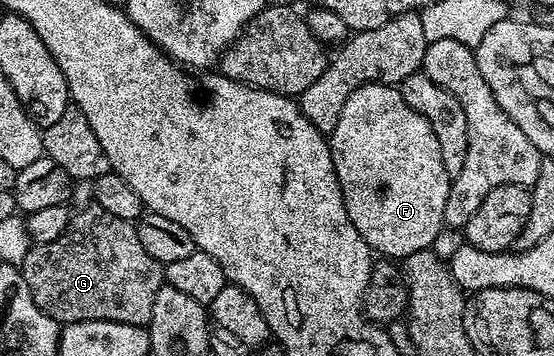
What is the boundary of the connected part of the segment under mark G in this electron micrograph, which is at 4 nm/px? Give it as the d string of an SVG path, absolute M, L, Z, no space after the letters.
M90 205L84 211L76 210L72 214L71 224L68 225L66 233L61 237L57 237L57 241L31 245L28 252L25 253L21 270L25 277L25 285L29 285L29 293L33 293L33 301L46 315L53 317L56 323L60 325L80 323L81 321L117 321L118 323L133 325L134 327L146 327L153 313L153 297L157 297L157 289L165 286L164 264L159 263L153 257L149 257L149 253L145 253L145 248L141 246L141 237L137 237L136 224L129 220L121 220L119 217L107 213L105 209L96 205Z

